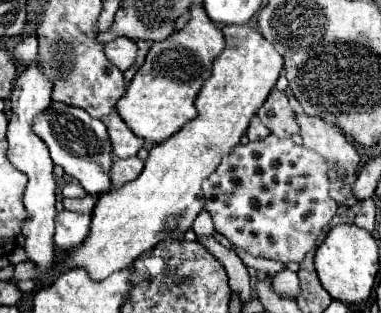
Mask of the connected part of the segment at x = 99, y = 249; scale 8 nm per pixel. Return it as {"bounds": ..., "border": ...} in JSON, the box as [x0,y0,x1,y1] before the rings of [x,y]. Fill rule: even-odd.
{"bounds":[59,26,283,280],"border":[[[225,26],[227,46],[213,64],[211,78],[203,84],[195,106],[199,116],[169,140],[149,148],[141,176],[121,188],[99,196],[91,214],[91,232],[81,250],[65,254],[59,270],[85,268],[93,280],[129,268],[133,260],[153,250],[165,238],[183,238],[205,206],[201,182],[229,154],[245,134],[251,118],[267,100],[283,70],[283,56],[251,26]]]}

